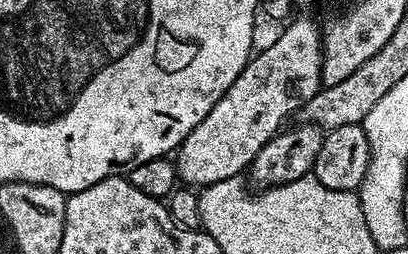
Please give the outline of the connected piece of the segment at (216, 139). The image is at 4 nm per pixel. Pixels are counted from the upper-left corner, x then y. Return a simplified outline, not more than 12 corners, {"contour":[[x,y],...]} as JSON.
{"contour":[[288,21],[185,136],[177,174],[240,177],[321,87],[319,30]]}

